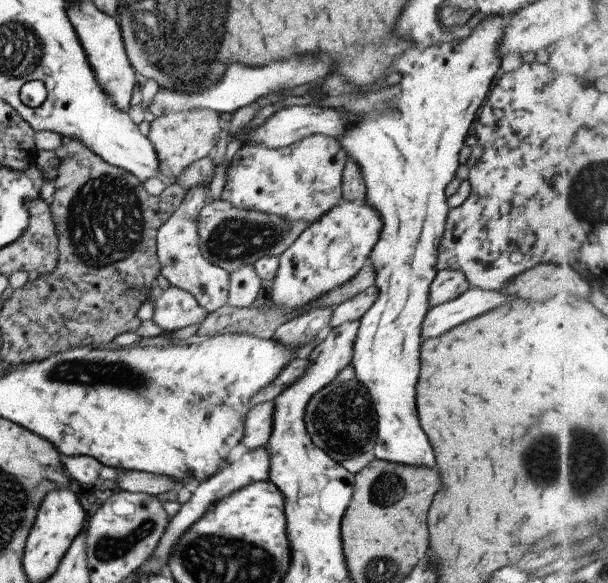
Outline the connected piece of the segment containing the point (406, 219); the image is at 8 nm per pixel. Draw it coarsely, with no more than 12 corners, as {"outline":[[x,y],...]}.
{"outline":[[511,16],[402,52],[324,100],[382,218],[351,364],[378,460],[434,466],[422,322],[474,116]]}

